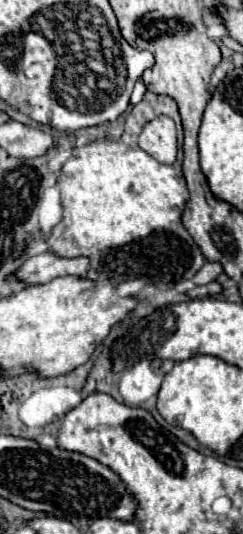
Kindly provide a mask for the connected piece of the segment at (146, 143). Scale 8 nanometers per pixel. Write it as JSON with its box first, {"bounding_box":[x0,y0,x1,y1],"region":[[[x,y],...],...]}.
{"bounding_box":[140,116,176,164],"region":[[[158,116],[146,124],[140,134],[140,148],[162,164],[176,160],[176,124],[170,116]]]}

